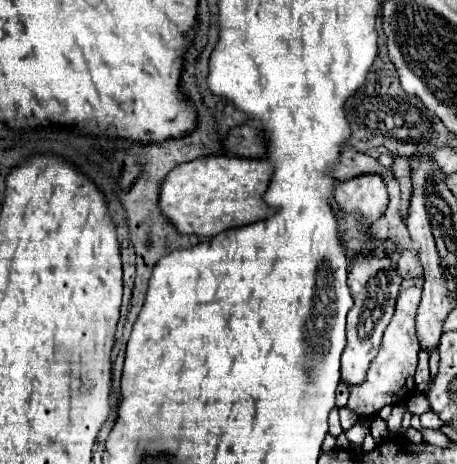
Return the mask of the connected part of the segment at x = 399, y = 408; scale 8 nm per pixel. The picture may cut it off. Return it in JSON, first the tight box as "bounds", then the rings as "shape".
{"bounds":[386,404,406,433],"shape":[[[396,404],[390,417],[386,421],[389,432],[398,433],[402,424],[402,419],[406,412],[406,404]]]}

